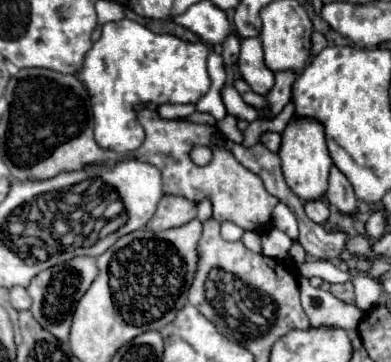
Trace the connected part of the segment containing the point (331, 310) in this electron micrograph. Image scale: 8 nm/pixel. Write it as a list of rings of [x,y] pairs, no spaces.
[[[300,278],[300,294],[302,308],[314,328],[336,326],[342,330],[354,330],[364,316],[364,312],[354,304],[346,304],[326,290],[310,286],[306,278]]]

